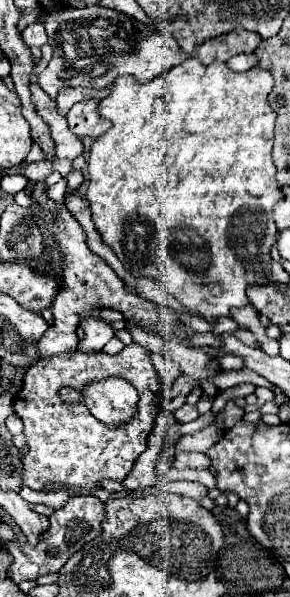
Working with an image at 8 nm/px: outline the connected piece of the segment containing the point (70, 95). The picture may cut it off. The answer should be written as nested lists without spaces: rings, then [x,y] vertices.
[[[104,87],[104,89],[64,89],[60,91],[60,95],[56,97],[56,103],[58,103],[58,111],[60,115],[66,115],[70,111],[70,107],[82,99],[88,99],[88,97],[108,97],[110,95],[110,87]]]

